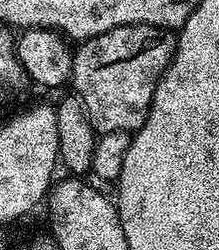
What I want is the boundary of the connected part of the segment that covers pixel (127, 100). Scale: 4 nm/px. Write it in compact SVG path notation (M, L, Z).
M144 24L121 26L117 30L109 30L100 36L82 41L74 49L71 62L70 83L75 84L74 95L85 102L85 110L89 114L89 122L96 133L129 132L134 133L145 122L149 114L149 106L153 102L153 94L159 85L159 79L167 65L175 55L176 37L166 28L154 28Z

